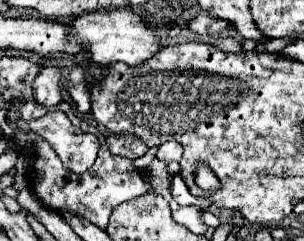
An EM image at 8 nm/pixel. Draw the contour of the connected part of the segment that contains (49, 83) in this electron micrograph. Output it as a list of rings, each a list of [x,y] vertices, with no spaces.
[[[42,68],[32,82],[32,92],[38,104],[44,104],[48,108],[56,106],[62,100],[60,72],[56,68]]]

